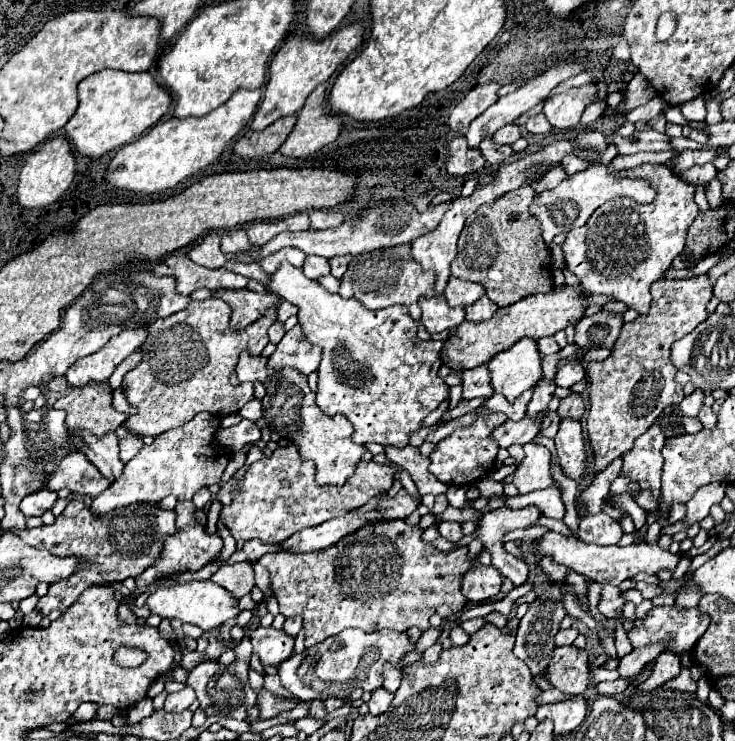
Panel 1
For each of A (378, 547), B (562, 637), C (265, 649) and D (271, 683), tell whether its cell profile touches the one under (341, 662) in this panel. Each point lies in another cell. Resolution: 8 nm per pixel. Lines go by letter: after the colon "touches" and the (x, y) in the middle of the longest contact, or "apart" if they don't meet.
A: touches (358, 628)
B: apart
C: touches (285, 660)
D: touches (283, 686)

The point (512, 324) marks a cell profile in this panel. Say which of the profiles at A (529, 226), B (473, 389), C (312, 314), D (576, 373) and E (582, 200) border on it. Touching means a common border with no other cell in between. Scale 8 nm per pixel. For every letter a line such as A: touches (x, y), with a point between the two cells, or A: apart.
A: touches (525, 296)
B: touches (472, 368)
C: touches (440, 353)
D: apart
E: apart

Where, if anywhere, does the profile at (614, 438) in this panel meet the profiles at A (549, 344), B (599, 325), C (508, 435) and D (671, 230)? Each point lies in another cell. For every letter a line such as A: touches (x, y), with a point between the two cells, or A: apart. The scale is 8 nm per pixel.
A: apart
B: touches (618, 335)
C: apart
D: touches (651, 296)

